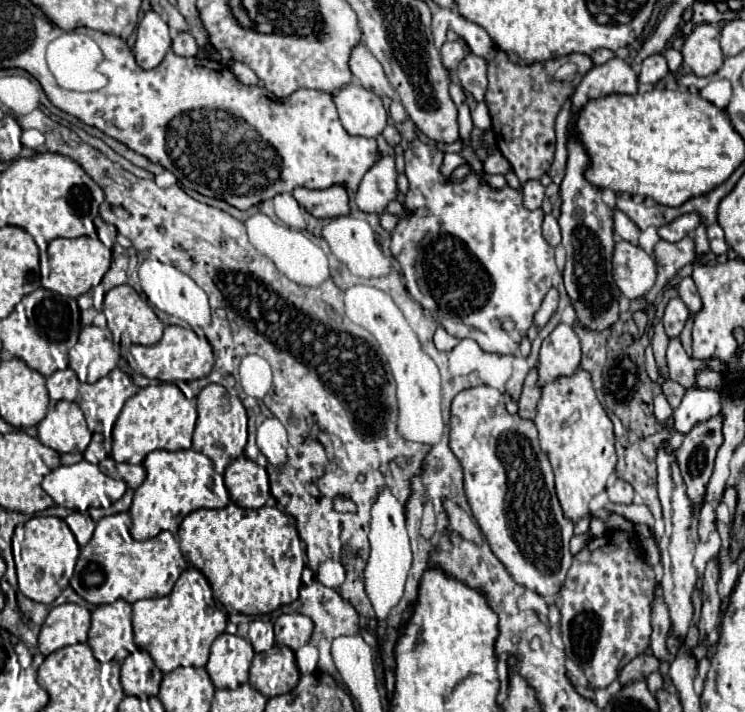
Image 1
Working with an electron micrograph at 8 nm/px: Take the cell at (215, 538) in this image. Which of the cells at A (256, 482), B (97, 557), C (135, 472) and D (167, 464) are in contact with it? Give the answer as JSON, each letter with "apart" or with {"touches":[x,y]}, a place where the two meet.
{"A":{"touches":[247,508]},"B":{"touches":[182,551]},"C":"apart","D":{"touches":[200,508]}}

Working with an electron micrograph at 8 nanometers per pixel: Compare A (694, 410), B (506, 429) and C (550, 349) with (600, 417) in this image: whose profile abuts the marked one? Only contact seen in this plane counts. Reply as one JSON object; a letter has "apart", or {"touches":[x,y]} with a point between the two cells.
{"A":"apart","B":{"touches":[552,472]},"C":{"touches":[559,376]}}

